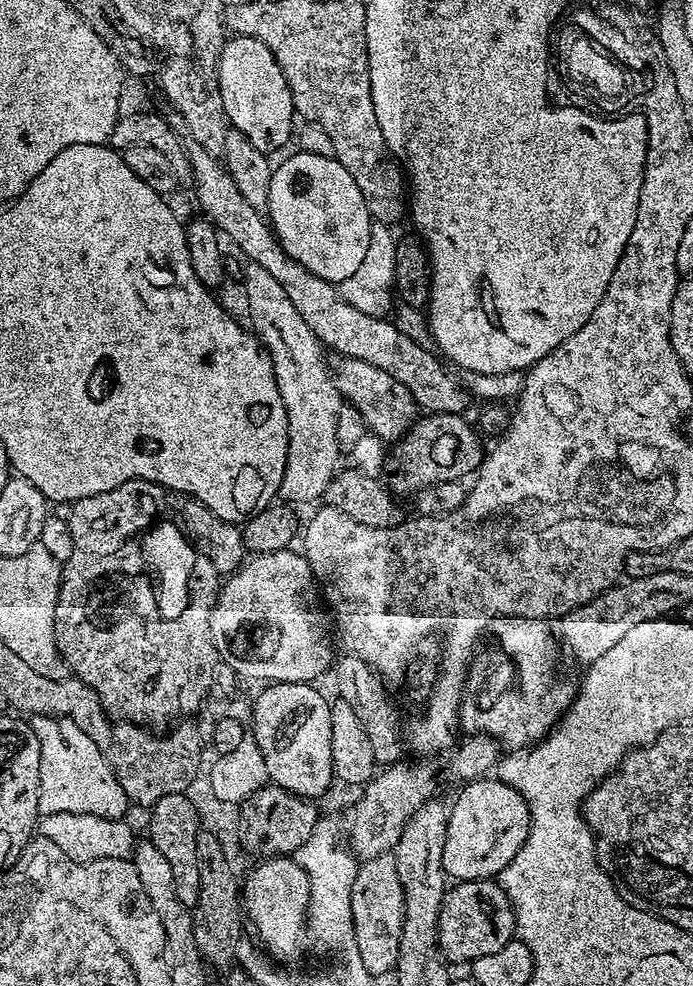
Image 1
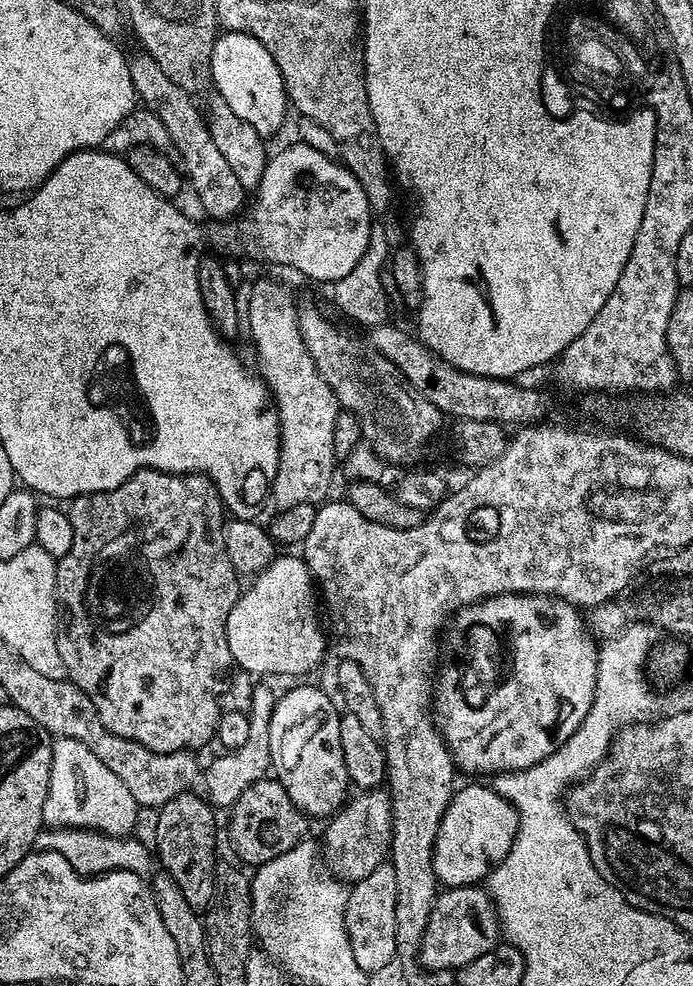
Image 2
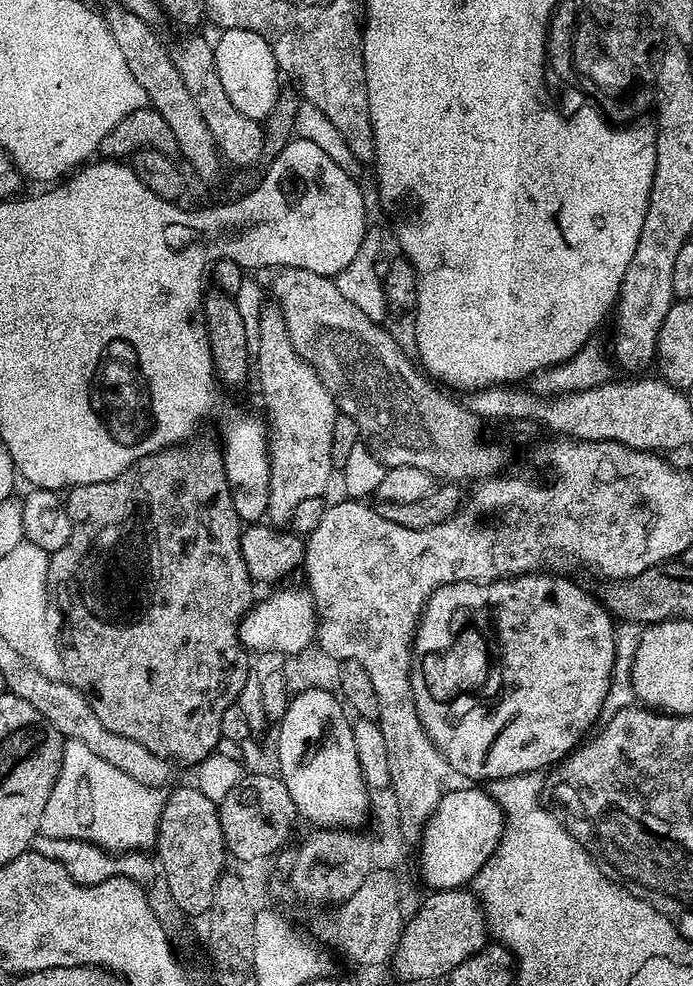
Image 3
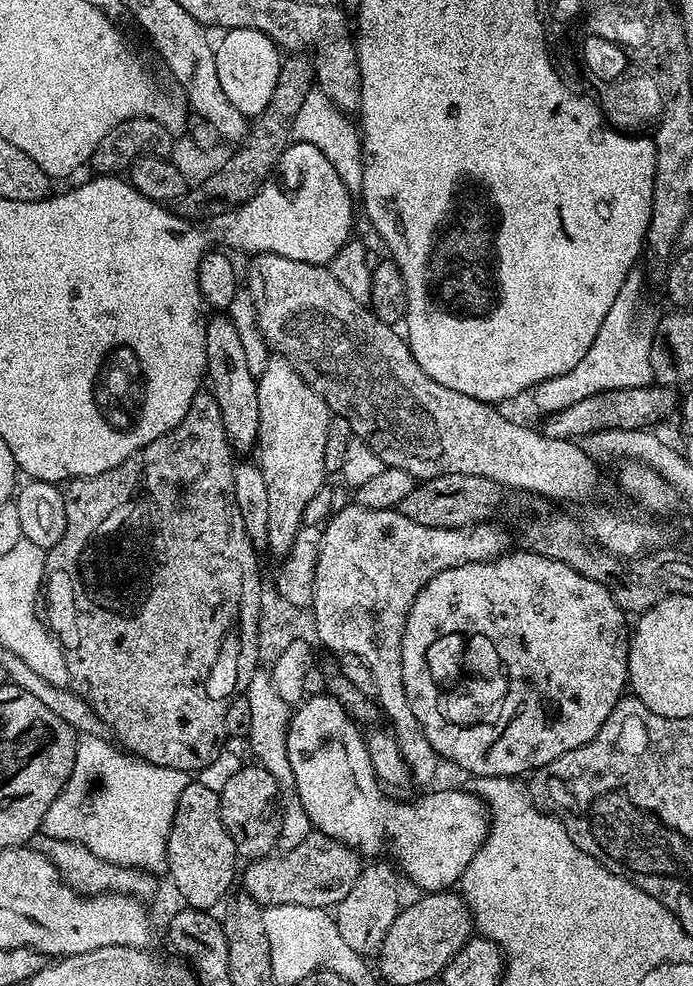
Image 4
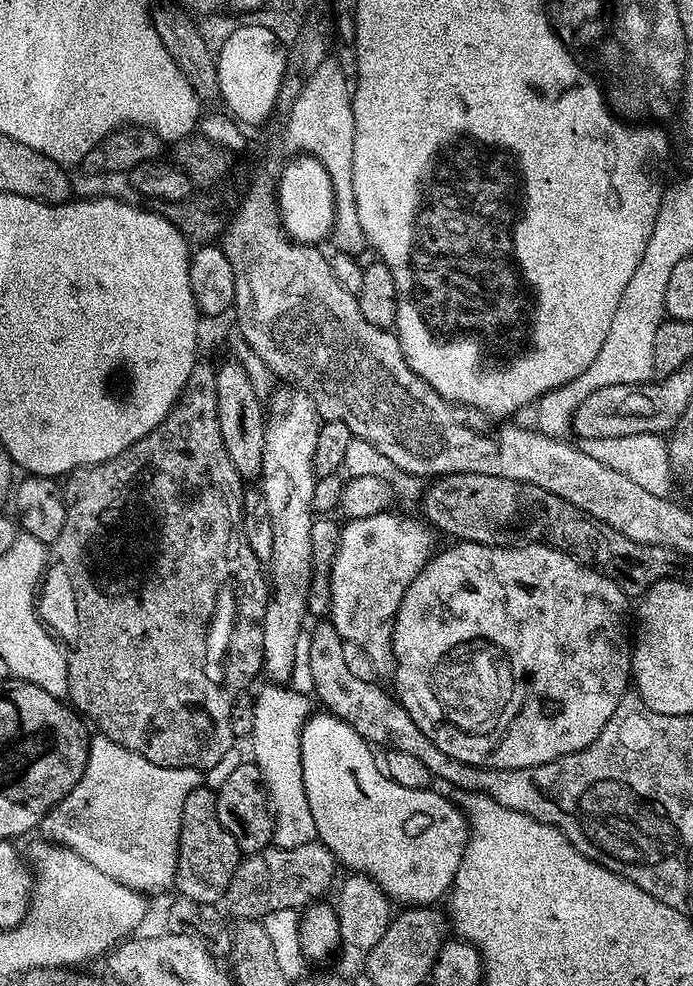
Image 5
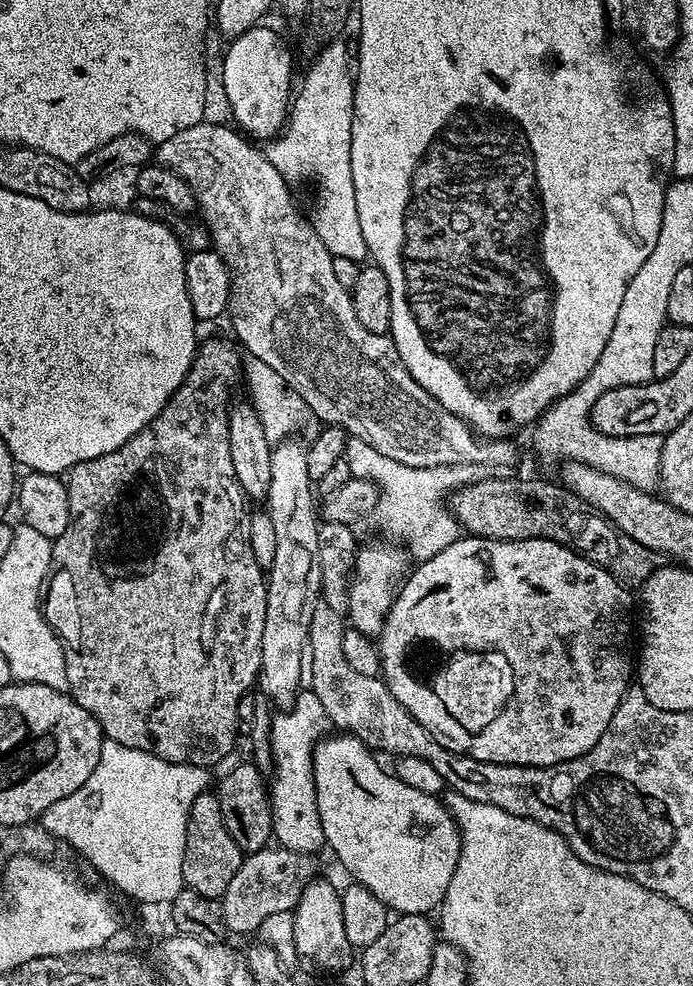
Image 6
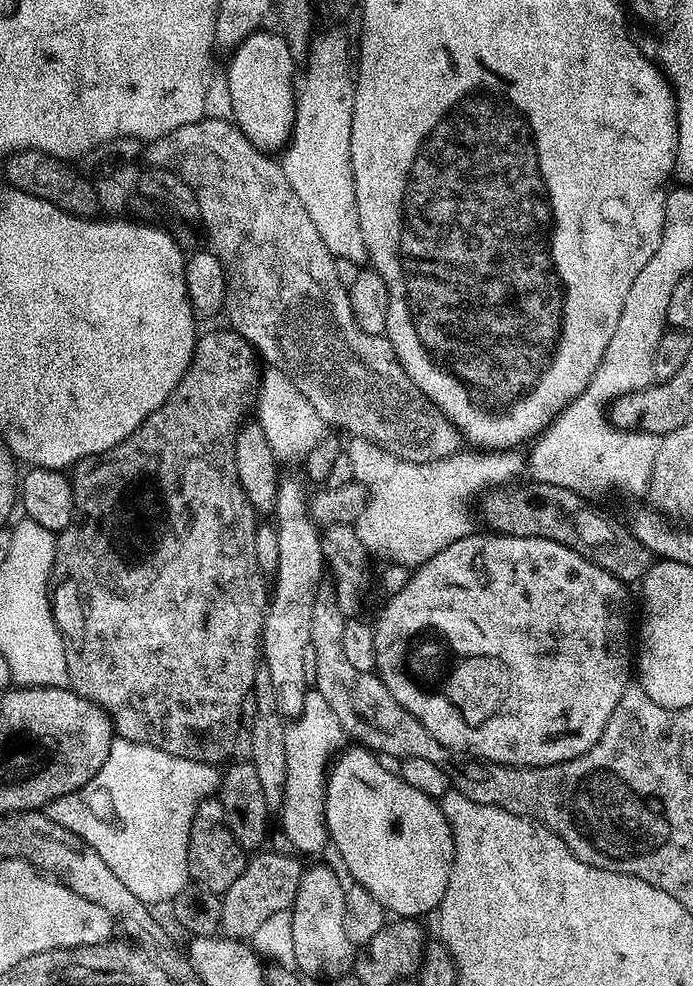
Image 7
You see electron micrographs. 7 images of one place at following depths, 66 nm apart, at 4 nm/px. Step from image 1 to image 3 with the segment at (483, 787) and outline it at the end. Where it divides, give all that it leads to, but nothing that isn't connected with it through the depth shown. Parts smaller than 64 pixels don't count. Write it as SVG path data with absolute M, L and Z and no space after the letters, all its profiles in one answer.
M480 786L445 791L420 835L420 872L432 890L464 888L492 857L504 833L504 812Z

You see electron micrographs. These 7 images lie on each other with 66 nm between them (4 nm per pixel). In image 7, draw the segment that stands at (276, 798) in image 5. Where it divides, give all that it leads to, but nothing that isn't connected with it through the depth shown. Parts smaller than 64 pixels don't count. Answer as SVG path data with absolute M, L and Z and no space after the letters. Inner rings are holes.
M314 690L306 694L303 714L284 733L286 738L286 786L284 787L284 836L300 852L320 852L329 843L324 820L324 792L328 789L330 765L345 747L346 733L330 710L326 698ZM341 747L341 748L340 748ZM340 748L340 749L339 749ZM337 751L337 752L336 752ZM336 752L336 753L335 753ZM333 755L333 756L332 756ZM300 851L300 852L299 852Z

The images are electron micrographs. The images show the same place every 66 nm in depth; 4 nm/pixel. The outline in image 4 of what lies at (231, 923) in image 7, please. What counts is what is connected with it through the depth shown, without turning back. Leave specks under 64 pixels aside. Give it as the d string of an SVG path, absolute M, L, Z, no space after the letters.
M313 830L302 842L302 846L294 846L294 850L289 852L280 852L266 856L262 860L251 861L247 865L248 869L243 869L242 880L244 876L243 891L261 906L306 906L314 908L331 909L340 904L346 894L350 894L354 882L358 882L358 874L362 867L361 853L355 852L353 848L347 848L342 842L330 838L326 834Z

